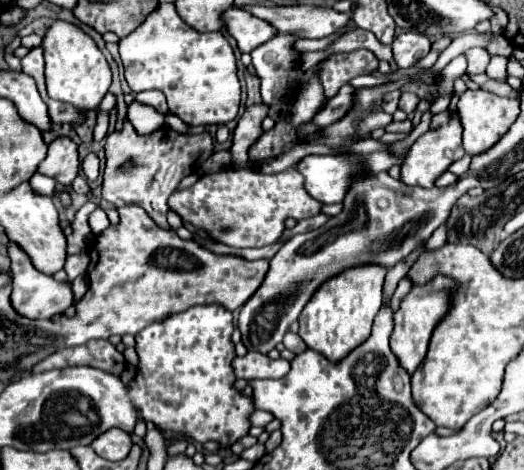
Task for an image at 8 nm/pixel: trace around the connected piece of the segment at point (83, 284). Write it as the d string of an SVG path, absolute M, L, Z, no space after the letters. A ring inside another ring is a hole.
M85 275L77 277L77 279L71 283L71 289L73 289L73 295L75 295L75 303L85 295L87 287L89 287L89 281L87 281L87 277L85 277Z

